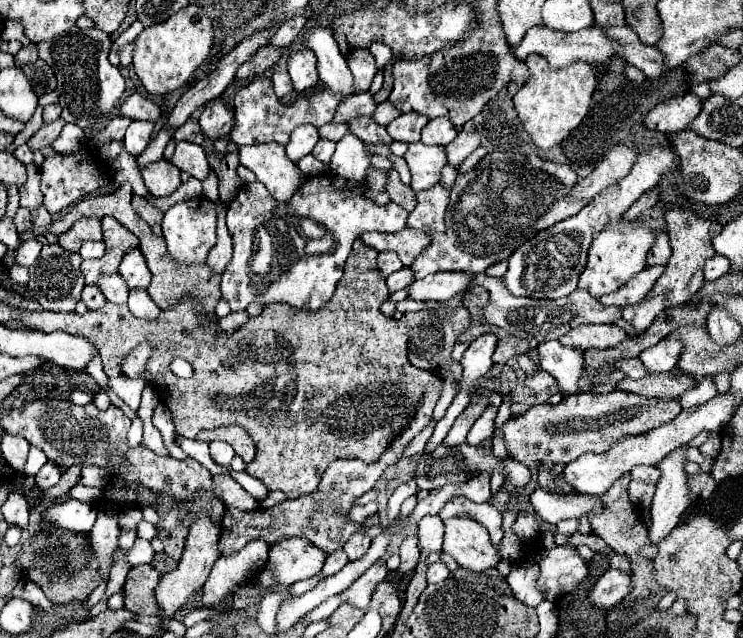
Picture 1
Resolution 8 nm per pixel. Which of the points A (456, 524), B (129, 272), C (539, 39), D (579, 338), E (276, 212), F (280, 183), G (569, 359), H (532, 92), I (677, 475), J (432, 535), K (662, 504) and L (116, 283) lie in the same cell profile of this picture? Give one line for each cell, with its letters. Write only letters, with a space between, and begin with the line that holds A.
A
B
C
D
E
F
G
H
I K
J
L

